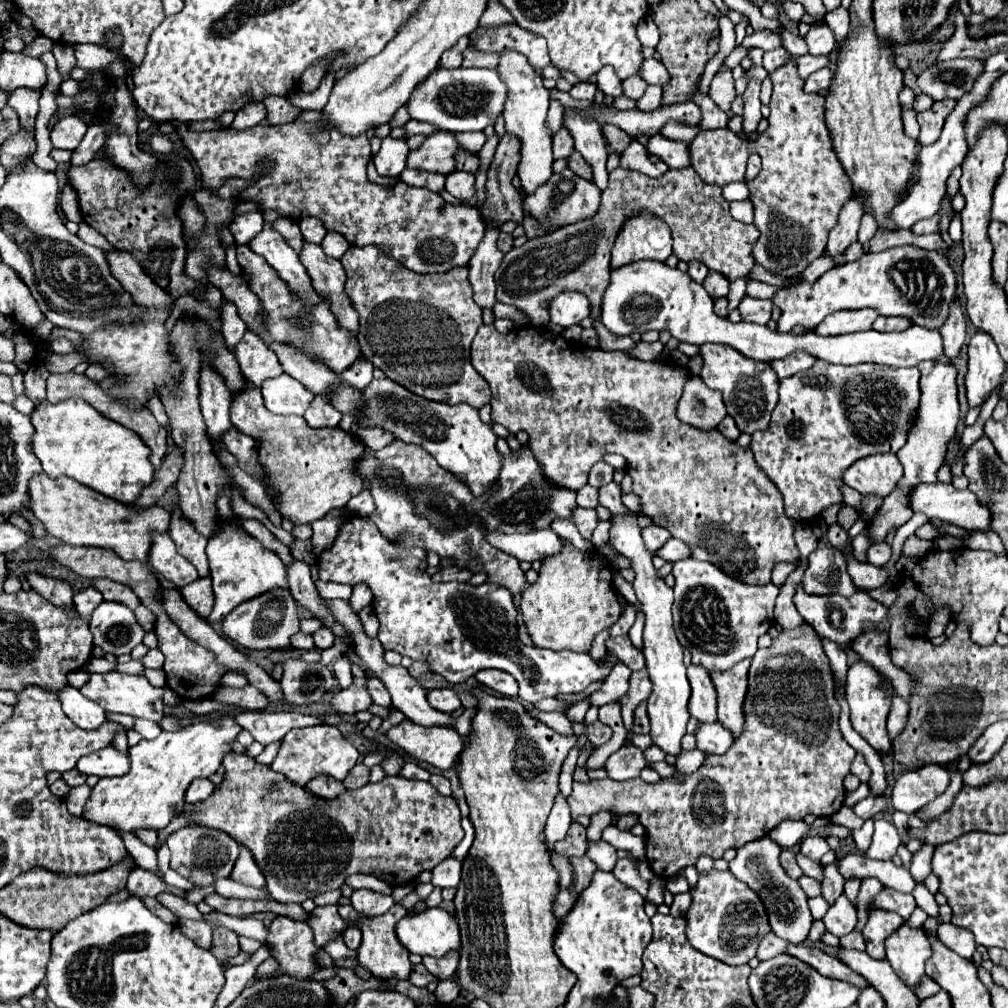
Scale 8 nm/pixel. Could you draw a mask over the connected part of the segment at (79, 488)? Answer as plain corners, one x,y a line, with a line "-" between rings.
45,473
33,477
29,481
31,505
29,509
35,517
45,525
45,529
61,539
67,545
85,545
85,547
101,547
115,551
125,561
149,561
149,547
153,543
155,533
167,533
171,515
163,507
145,507
145,511
137,511
137,507
129,507
109,499
69,477
49,479

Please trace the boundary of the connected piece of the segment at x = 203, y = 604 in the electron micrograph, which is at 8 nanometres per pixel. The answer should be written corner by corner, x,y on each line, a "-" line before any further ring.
199,577
197,581
183,587
181,595
189,603
191,609
195,609
203,619
207,619
207,615
211,613
211,607
213,607
211,577

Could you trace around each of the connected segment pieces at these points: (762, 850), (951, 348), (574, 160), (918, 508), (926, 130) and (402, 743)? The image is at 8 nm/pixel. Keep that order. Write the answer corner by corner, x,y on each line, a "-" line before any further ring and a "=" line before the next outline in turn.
769,837
755,839
737,849
737,857
733,861
729,861
729,871
739,881
745,881
753,891
757,891
761,895
761,901
765,903
765,909
769,913
771,929
777,937
781,937
789,943
803,943
811,929
813,917
807,907
807,895
803,893
799,883
795,879
791,879
779,865
779,853
781,853
781,847
777,843
773,843
=
959,297
953,299
953,307
949,307
949,315
945,323
939,327
939,333
943,335
945,355
949,359
955,359
965,343
965,315
963,315
=
573,153
571,157
567,157
567,167
573,169
583,179
591,179
591,169
589,169
589,165
585,163
585,159
581,155
=
921,483
913,487
909,493
909,509
913,513
927,515
927,519
939,519
943,523
951,523
969,531
989,531
993,519
989,507
983,507
969,489
957,491
951,483
=
945,99
945,101
935,101
927,111
917,113
917,121
921,125
921,135
917,139
919,147
923,145
933,145
939,135
941,135
941,127
945,123
945,117
951,113
951,109
955,107
955,99
=
403,719
399,725
391,727
387,731
387,737
405,753
439,769
453,767
459,753
463,751
463,739
455,729
417,727
417,723
409,723
409,719

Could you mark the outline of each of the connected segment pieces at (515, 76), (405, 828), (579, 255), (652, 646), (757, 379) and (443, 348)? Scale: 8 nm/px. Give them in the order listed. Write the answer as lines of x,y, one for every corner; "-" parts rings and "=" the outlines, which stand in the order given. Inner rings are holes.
501,51
497,55
499,55
497,73
501,75
501,81
509,91
509,99
505,99
505,111
503,111
505,129
521,139
521,163
517,175
521,179
525,193
529,195
551,177
551,165
553,165
551,133
545,127
545,117
549,109
549,91
545,89
541,75
537,75
537,71
529,65
525,55
517,51
=
229,753
225,755
223,765
225,775
213,795
201,803
185,803
181,815
177,817
187,817
191,827
199,825
225,831
239,845
249,847
249,851
253,851
253,859
257,859
257,865
265,875
267,891
281,903
303,903
305,899
315,899
325,891
339,889
343,881
354,890
367,888
391,895
391,885
407,885
421,871
433,869
447,859
455,845
463,839
457,801
441,795
429,781
395,775
377,783
367,783
355,791
345,789
337,799
317,799
317,795
313,795
307,787
293,787
285,775
269,771
269,765
257,763
247,755
=
617,167
609,175
609,187
603,191
599,211
593,217
577,221
569,227
557,229
555,233
529,239
523,247
513,247
505,255
505,259
501,261
501,267
497,269
497,275
495,275
495,279
497,279
497,301
521,309
523,313
527,313
527,317
533,325
547,327
549,311
545,311
545,303
549,303
549,299
553,299
553,295
559,295
561,291
581,291
591,299
593,317
595,317
597,311
599,311
601,295
605,293
605,287
609,285
609,275
611,275
609,261
611,261
611,247
615,243
615,237
619,235
619,231
623,229
623,225
627,223
627,219
631,215
639,215
643,211
659,217
661,221
665,221
671,227
673,255
677,255
681,261
697,259
697,261
705,263
707,269
723,273
729,281
749,277
749,273
755,265
755,261
751,257
751,249
753,249
753,245
759,237
759,231
757,231
755,225
745,225
745,223
741,223
741,221
737,221
729,215
729,203
723,199
721,187
703,183
703,179
691,167
685,167
685,169
679,169
679,171
669,169
665,175
661,175
657,179
651,179
651,177
647,177
639,171
=
637,513
629,515
615,515
611,517
613,527
609,535
609,543
613,549
633,561
633,569
637,573
633,581
635,595
641,603
641,609
645,613
645,631
643,631
643,653
647,659
647,671
653,683
653,693
647,699
649,703
649,719
651,719
651,737
657,747
661,747
665,753
677,755
681,751
681,737
685,735
685,725
689,721
687,701
691,695
691,687
685,675
685,663
683,663
684,648
677,641
673,619
671,619
671,605
673,605
673,589
665,585
661,577
657,577
655,567
651,563
651,553
645,549
641,531
637,527
=
713,343
703,345
701,355
703,355
701,377
711,389
723,393
727,413
735,419
739,431
753,435
755,431
769,427
769,419
777,403
777,387
779,387
779,379
771,369
771,365
749,359
739,351
733,351
731,347
713,345
=
349,247
349,251
341,257
341,265
347,273
345,291
349,291
349,299
353,299
353,307
359,313
359,345
361,355
371,361
377,369
381,369
389,379
407,387
411,393
421,395
425,399
441,401
441,403
469,403
473,407
483,407
489,403
491,393
485,379
471,367
469,349
477,335
481,321
481,307
473,301
473,289
469,287
469,271
467,267
455,267
453,271
441,275
417,275
409,271
405,265
389,259
385,251
379,247
-
401,323
417,323
415,331
401,331

